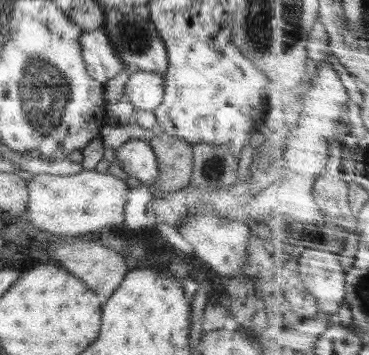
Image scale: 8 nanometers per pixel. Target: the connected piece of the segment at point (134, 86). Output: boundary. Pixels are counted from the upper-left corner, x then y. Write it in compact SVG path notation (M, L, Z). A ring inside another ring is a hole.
M137 70L129 75L125 95L133 106L155 112L163 100L164 77L162 74Z

